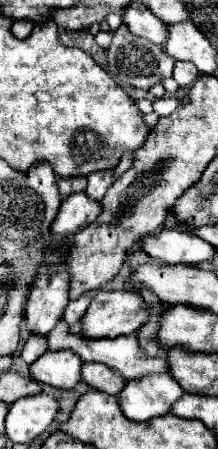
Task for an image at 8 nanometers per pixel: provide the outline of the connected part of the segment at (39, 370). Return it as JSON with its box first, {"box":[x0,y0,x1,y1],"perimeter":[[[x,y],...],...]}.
{"box":[30,351,82,389],"perimeter":[[[46,351],[38,361],[30,365],[32,379],[58,387],[58,389],[74,389],[80,381],[82,359],[72,351]]]}

